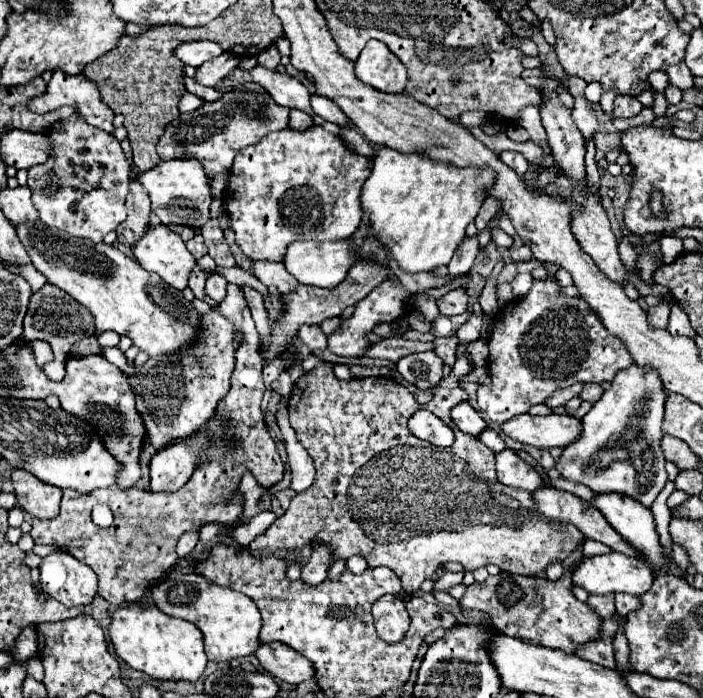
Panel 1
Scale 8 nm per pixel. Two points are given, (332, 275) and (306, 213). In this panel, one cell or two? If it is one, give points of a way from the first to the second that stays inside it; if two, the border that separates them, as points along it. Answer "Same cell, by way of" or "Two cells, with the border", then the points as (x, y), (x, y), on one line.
Two cells, with the border (283, 262), (283, 258), (286, 254), (286, 249), (288, 248), (288, 245), (290, 245), (290, 243), (305, 240), (314, 240), (321, 242), (349, 240)

